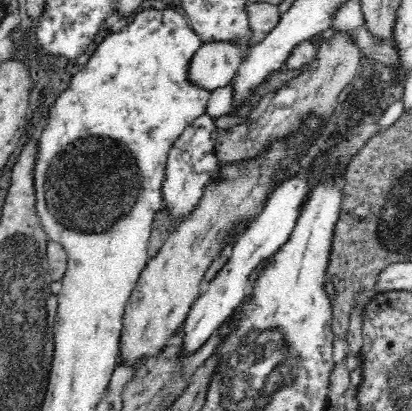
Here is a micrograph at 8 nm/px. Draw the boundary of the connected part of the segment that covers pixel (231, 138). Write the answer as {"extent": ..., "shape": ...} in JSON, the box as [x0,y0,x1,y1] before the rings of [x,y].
{"extent":[216,30,361,164],"shape":[[[337,30],[335,34],[319,42],[319,52],[316,52],[315,60],[300,75],[292,78],[277,92],[263,95],[248,115],[243,117],[242,123],[234,125],[225,133],[221,132],[216,140],[216,155],[220,164],[253,158],[269,144],[269,140],[293,132],[309,112],[329,118],[337,106],[341,90],[356,77],[361,54],[359,45],[348,30]]]}

